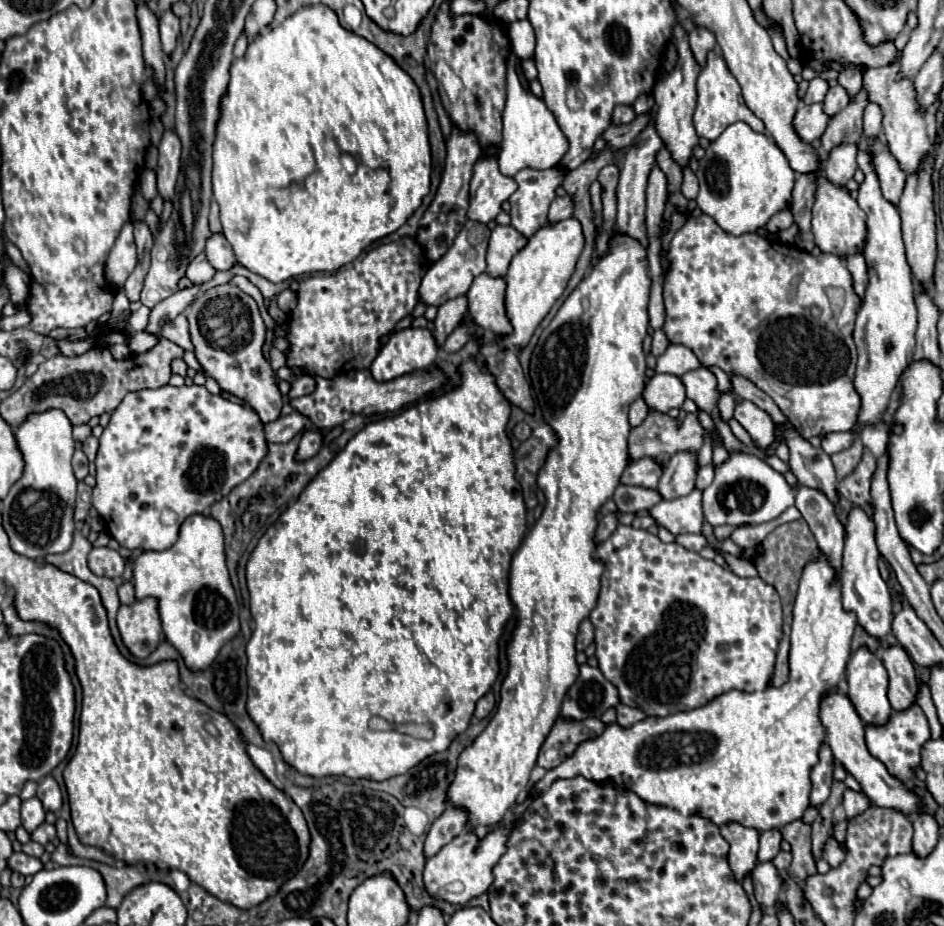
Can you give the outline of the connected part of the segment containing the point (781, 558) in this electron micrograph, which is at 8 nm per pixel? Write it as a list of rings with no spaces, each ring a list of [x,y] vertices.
[[[804,519],[798,521],[790,521],[790,523],[782,523],[778,525],[764,541],[764,555],[758,557],[756,569],[760,573],[760,577],[770,583],[772,587],[776,587],[780,599],[782,599],[782,607],[784,607],[784,637],[780,641],[778,647],[778,657],[776,657],[776,671],[772,677],[772,685],[784,685],[790,677],[790,669],[788,669],[788,649],[790,649],[790,621],[792,621],[792,607],[794,607],[794,597],[796,597],[796,589],[798,589],[798,579],[802,573],[802,567],[814,559],[818,555],[818,543],[808,527],[808,523]]]

